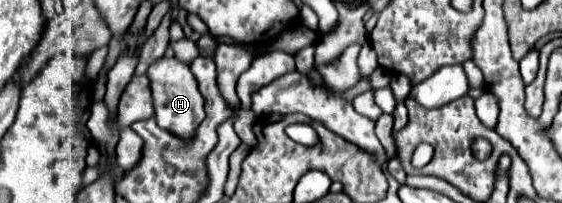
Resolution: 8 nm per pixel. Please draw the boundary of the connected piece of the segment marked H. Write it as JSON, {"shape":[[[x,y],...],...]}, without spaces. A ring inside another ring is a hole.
{"shape":[[[161,57],[157,61],[157,65],[151,65],[151,69],[147,71],[147,77],[151,79],[157,125],[185,141],[193,139],[197,127],[205,119],[205,109],[203,109],[203,97],[199,93],[199,87],[197,87],[197,81],[195,81],[191,69],[187,65],[183,65],[181,61],[175,61],[175,57],[171,57],[171,59]]]}

